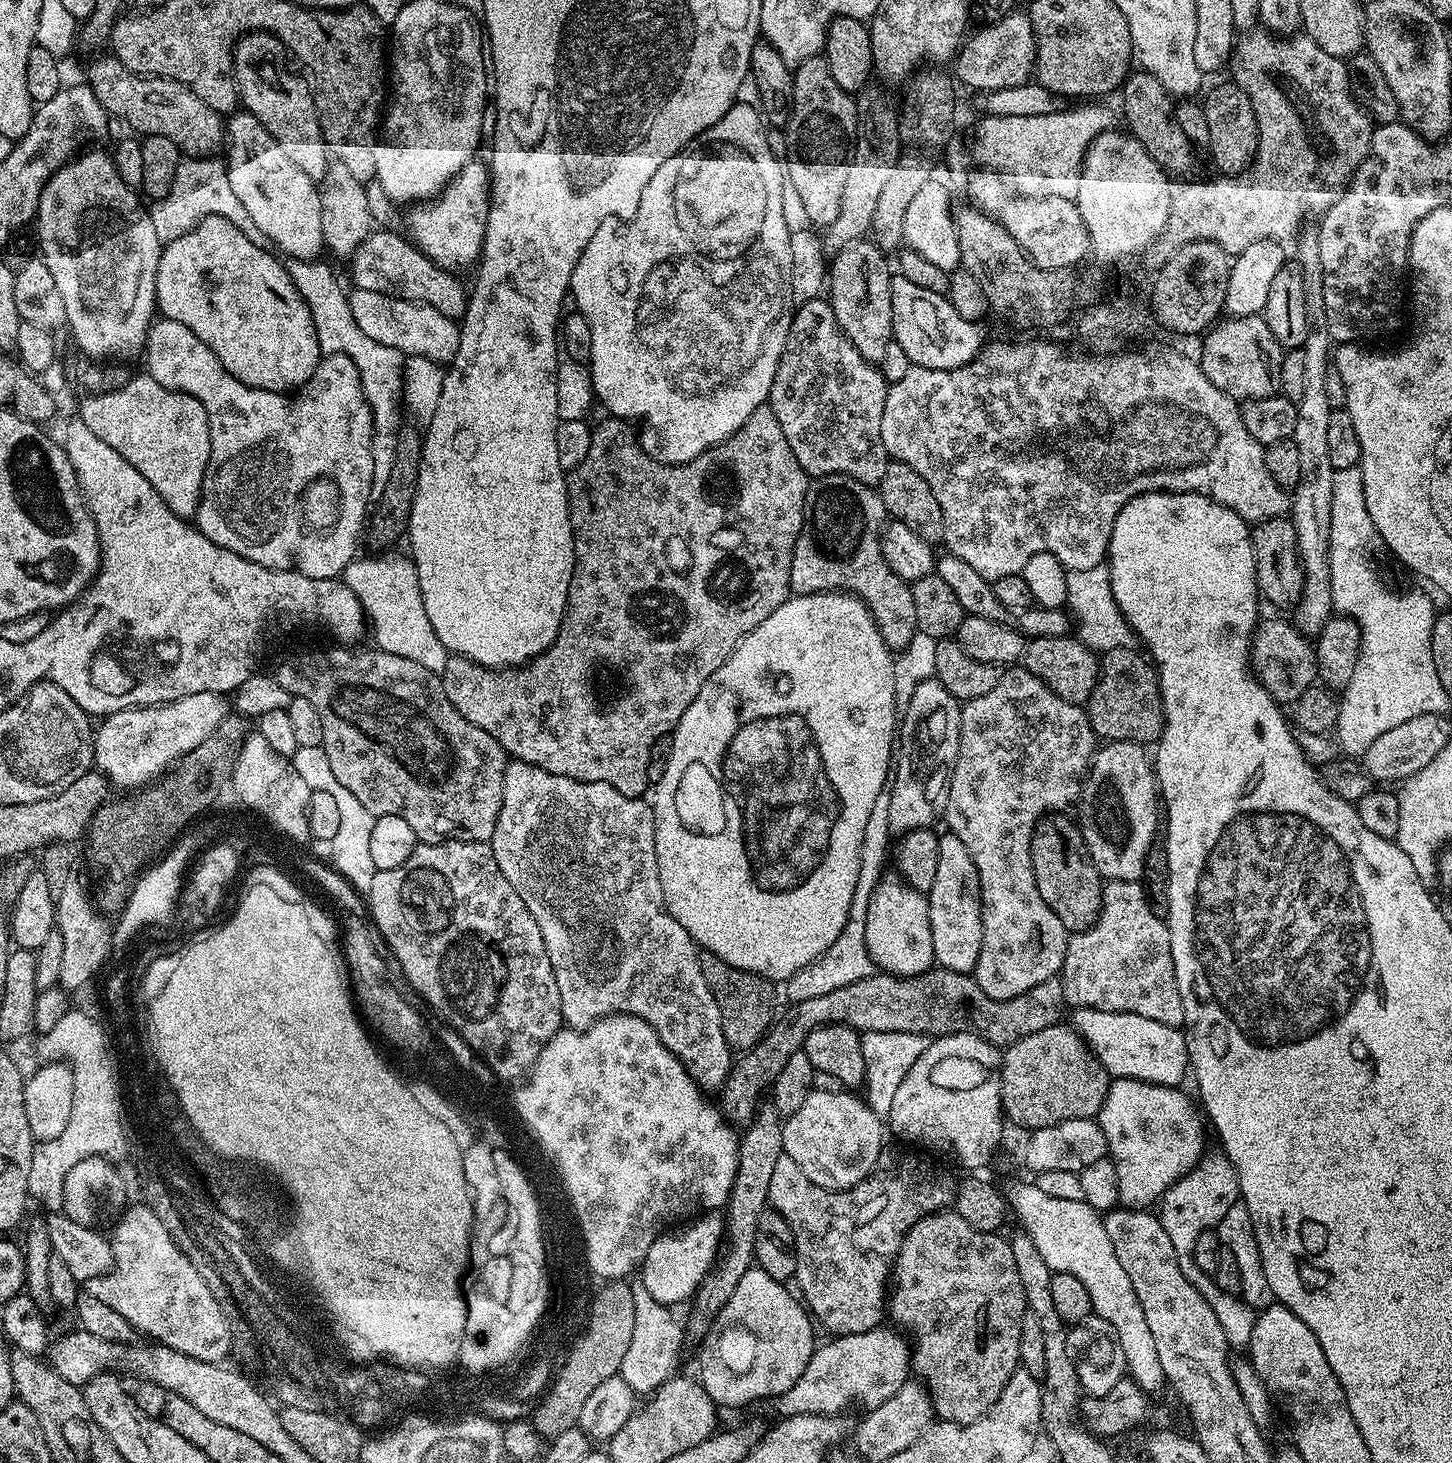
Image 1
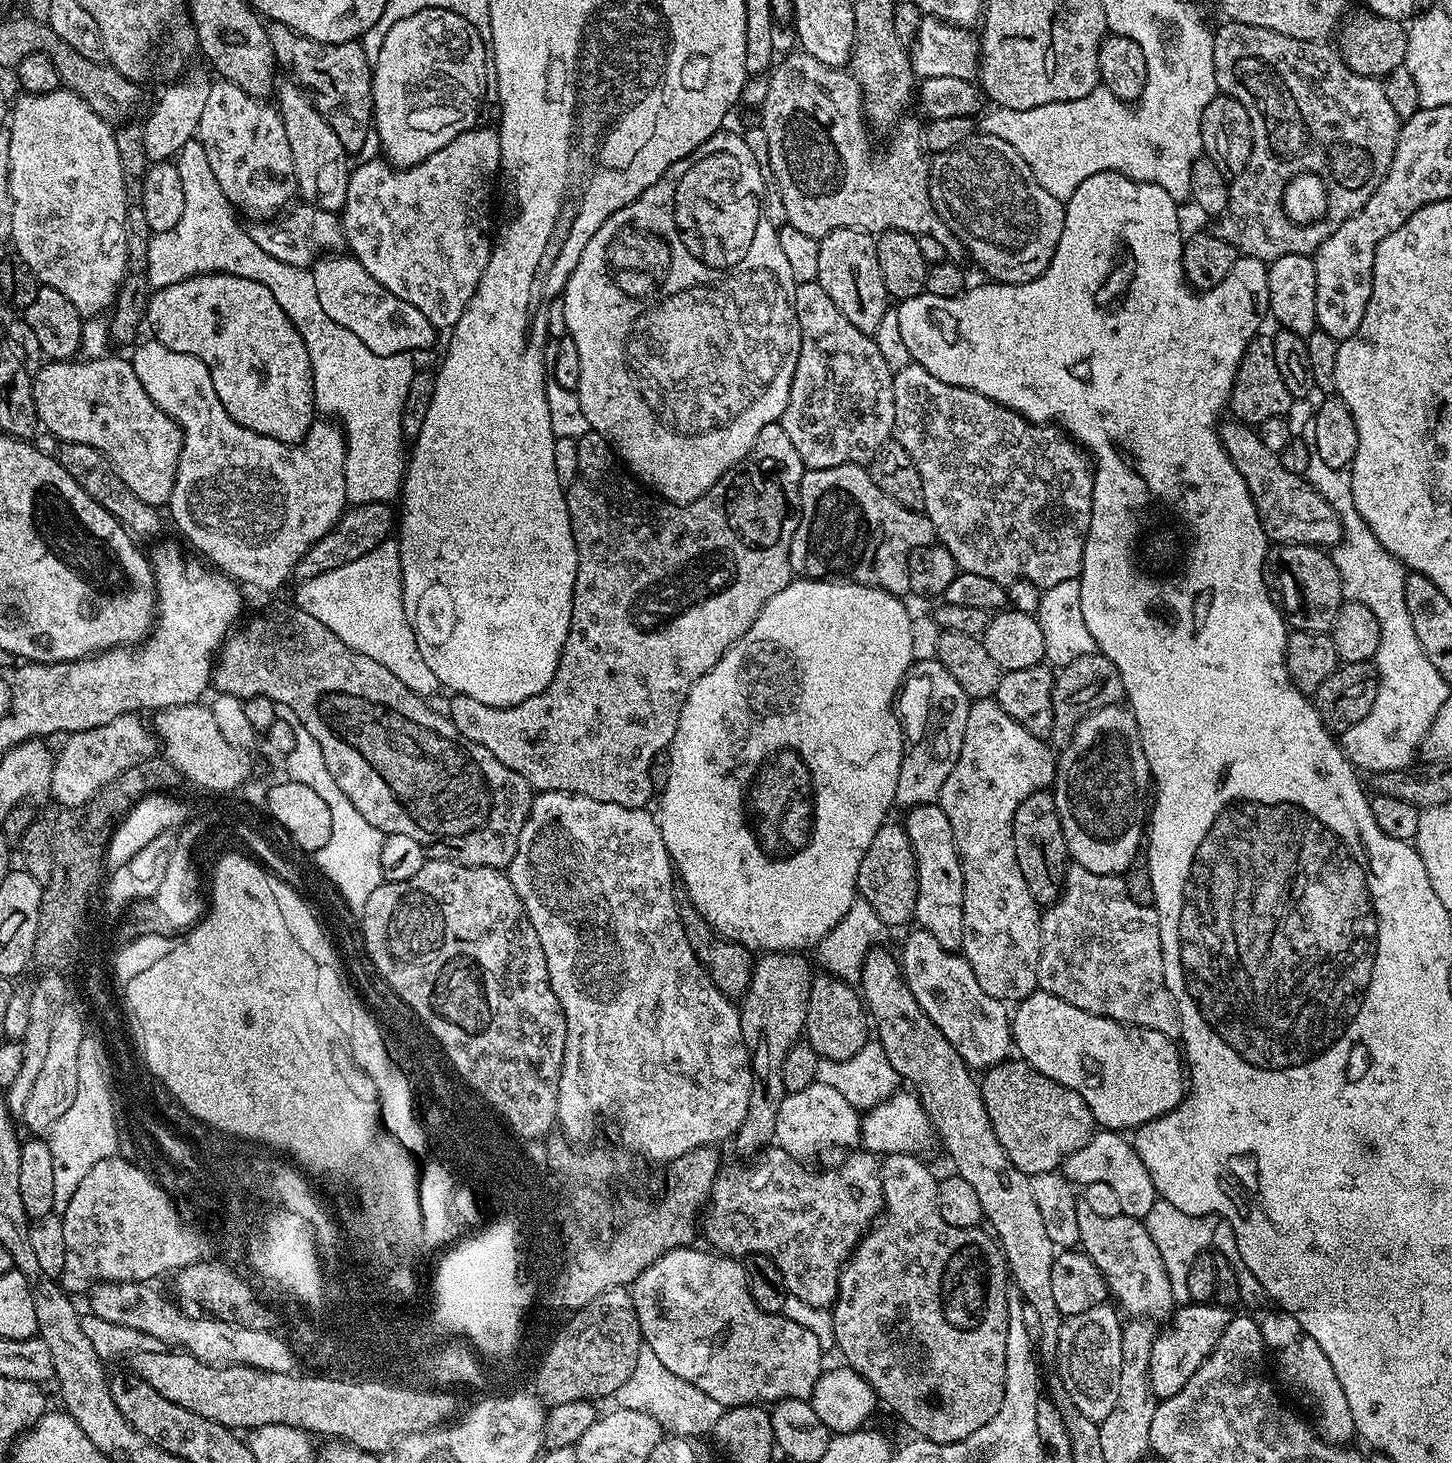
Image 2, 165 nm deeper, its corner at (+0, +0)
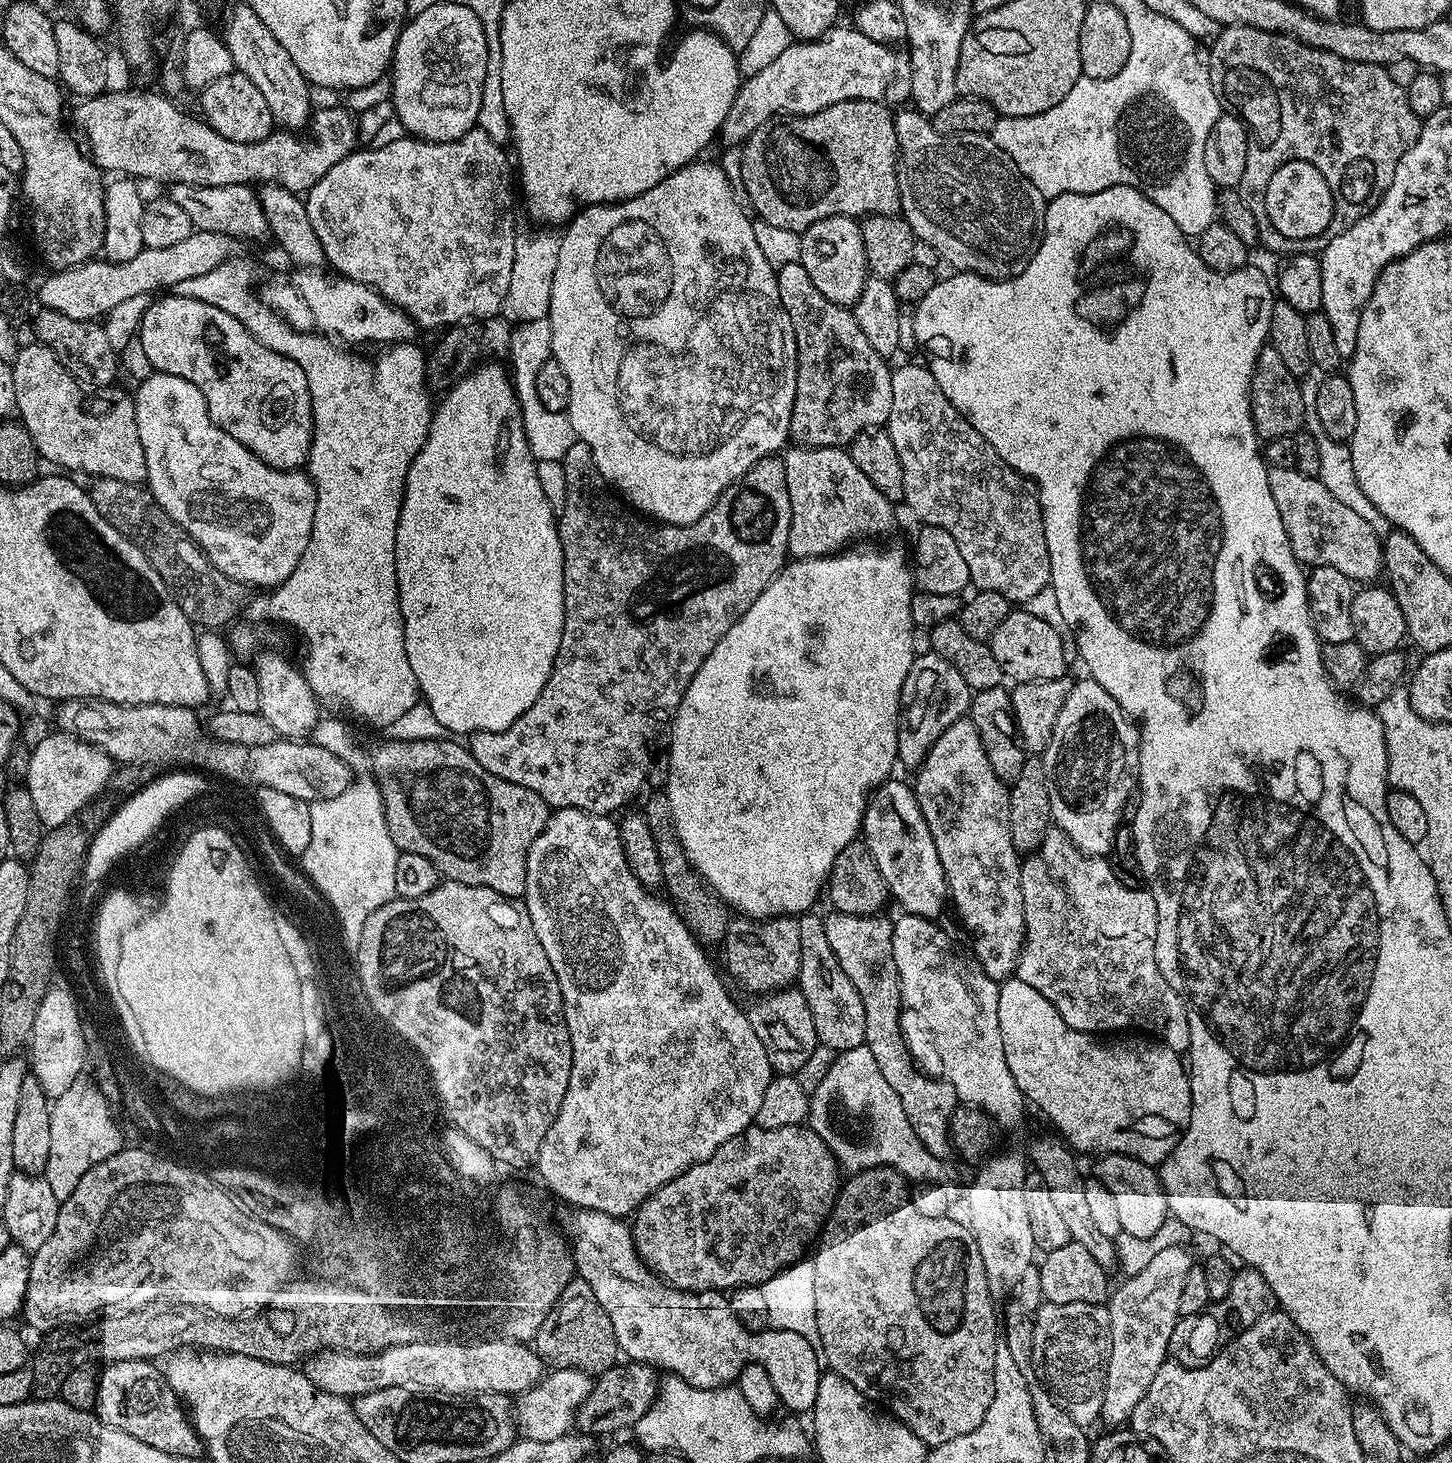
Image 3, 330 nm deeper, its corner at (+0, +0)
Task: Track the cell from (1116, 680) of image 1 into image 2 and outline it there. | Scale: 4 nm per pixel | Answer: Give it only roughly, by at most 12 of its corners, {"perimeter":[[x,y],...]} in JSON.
{"perimeter":[[1093,654],[1055,673],[1051,739],[1125,699],[1114,662]]}

